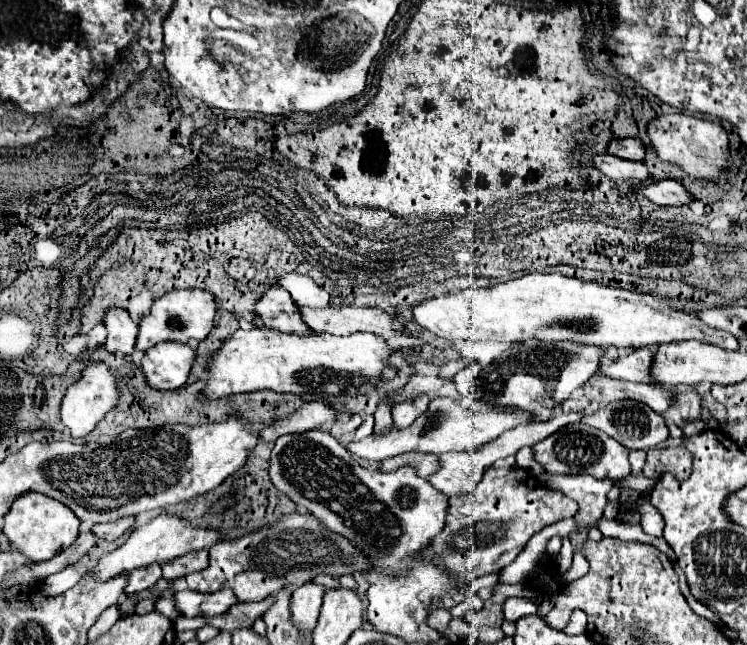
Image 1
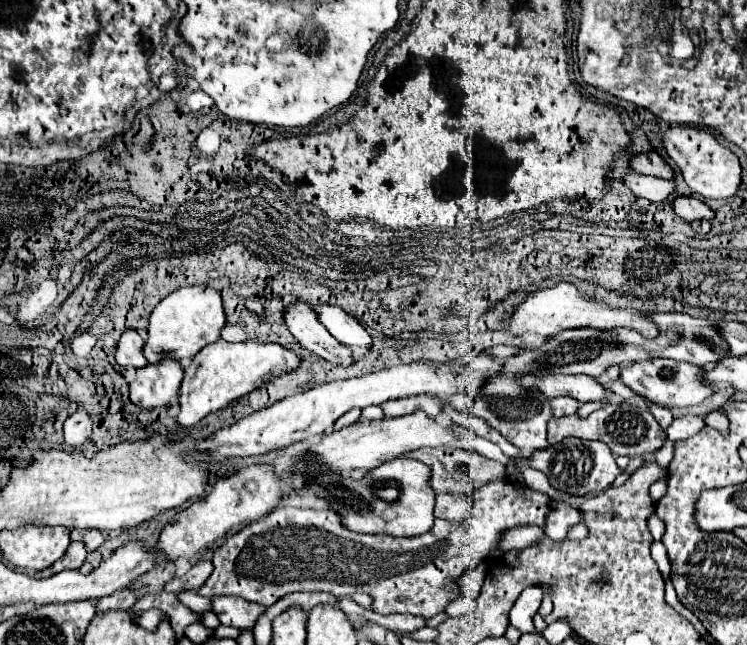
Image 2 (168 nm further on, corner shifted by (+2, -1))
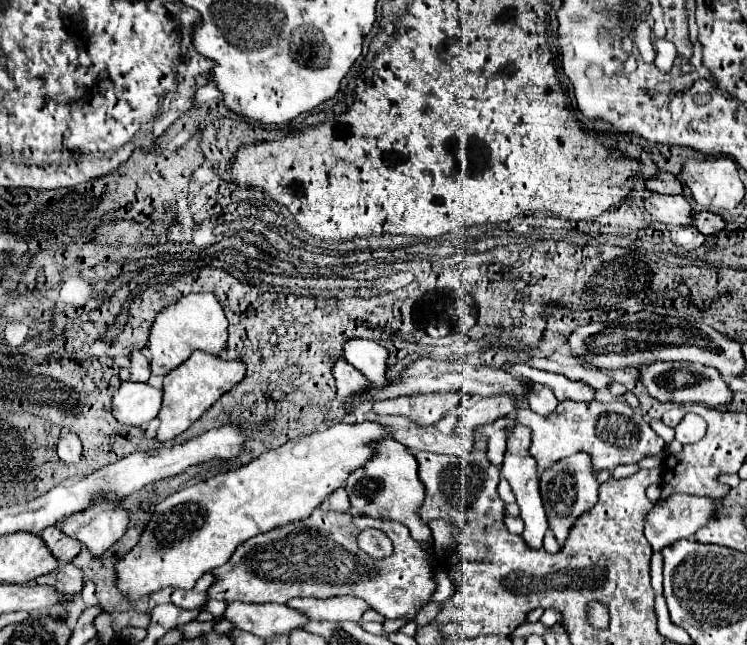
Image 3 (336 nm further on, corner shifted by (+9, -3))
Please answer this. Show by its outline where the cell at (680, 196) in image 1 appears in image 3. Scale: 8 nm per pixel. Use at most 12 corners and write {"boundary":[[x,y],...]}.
{"boundary":[[695,211],[693,225],[703,235],[725,227],[723,219],[709,211]]}

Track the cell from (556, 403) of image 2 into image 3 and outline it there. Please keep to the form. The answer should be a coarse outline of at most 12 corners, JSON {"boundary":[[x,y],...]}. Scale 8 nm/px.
{"boundary":[[549,387],[529,395],[529,407],[539,415],[551,415],[557,397]]}

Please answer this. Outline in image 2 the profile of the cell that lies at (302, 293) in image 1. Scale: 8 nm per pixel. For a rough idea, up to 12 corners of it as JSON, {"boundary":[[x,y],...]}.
{"boundary":[[322,303],[314,311],[346,347],[372,347],[372,337],[344,309]]}

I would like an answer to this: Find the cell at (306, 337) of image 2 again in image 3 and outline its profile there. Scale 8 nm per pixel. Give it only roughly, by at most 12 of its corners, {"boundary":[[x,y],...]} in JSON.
{"boundary":[[335,359],[337,395],[353,395],[369,387],[365,375]]}

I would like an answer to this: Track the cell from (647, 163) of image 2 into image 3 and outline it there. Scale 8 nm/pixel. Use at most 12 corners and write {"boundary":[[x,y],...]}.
{"boundary":[[659,171],[645,179],[645,187],[667,195],[681,193],[681,183],[671,173]]}

